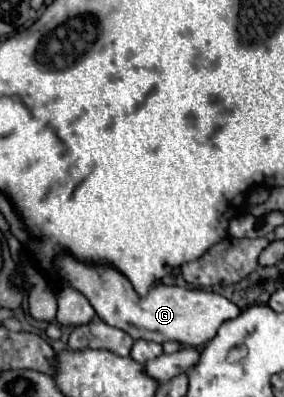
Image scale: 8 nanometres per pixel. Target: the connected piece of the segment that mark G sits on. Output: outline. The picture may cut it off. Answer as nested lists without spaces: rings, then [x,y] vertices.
[[[59,253],[53,259],[53,265],[57,269],[57,277],[61,283],[67,283],[69,287],[81,291],[107,325],[119,327],[121,331],[129,333],[133,339],[147,339],[157,343],[179,341],[181,345],[197,347],[213,339],[217,329],[225,321],[239,315],[239,307],[219,293],[157,283],[149,289],[145,297],[141,297],[133,289],[131,281],[111,265],[77,261],[69,253]]]

